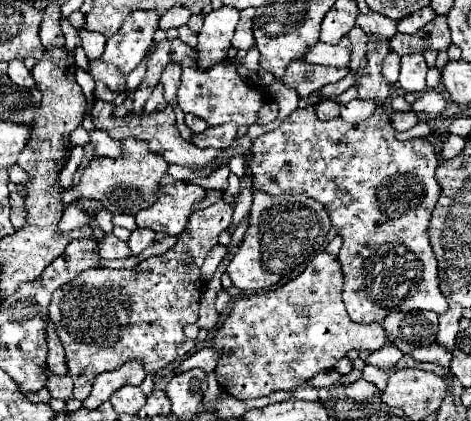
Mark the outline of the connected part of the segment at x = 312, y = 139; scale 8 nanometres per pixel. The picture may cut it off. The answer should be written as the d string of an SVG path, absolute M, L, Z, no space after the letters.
M309 105L287 115L277 131L259 135L251 151L257 191L305 193L331 213L343 237L339 263L345 275L343 303L351 321L381 323L391 311L447 311L427 235L429 217L441 193L435 181L439 159L429 139L397 141L385 107L377 107L365 121L347 123L341 117L319 121Z

